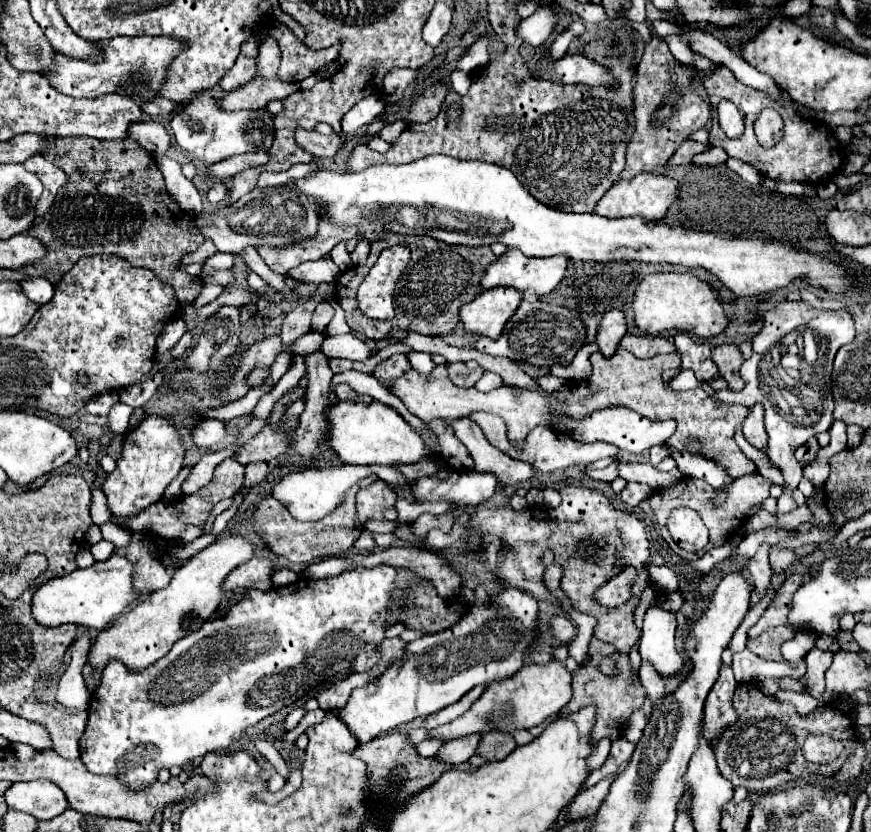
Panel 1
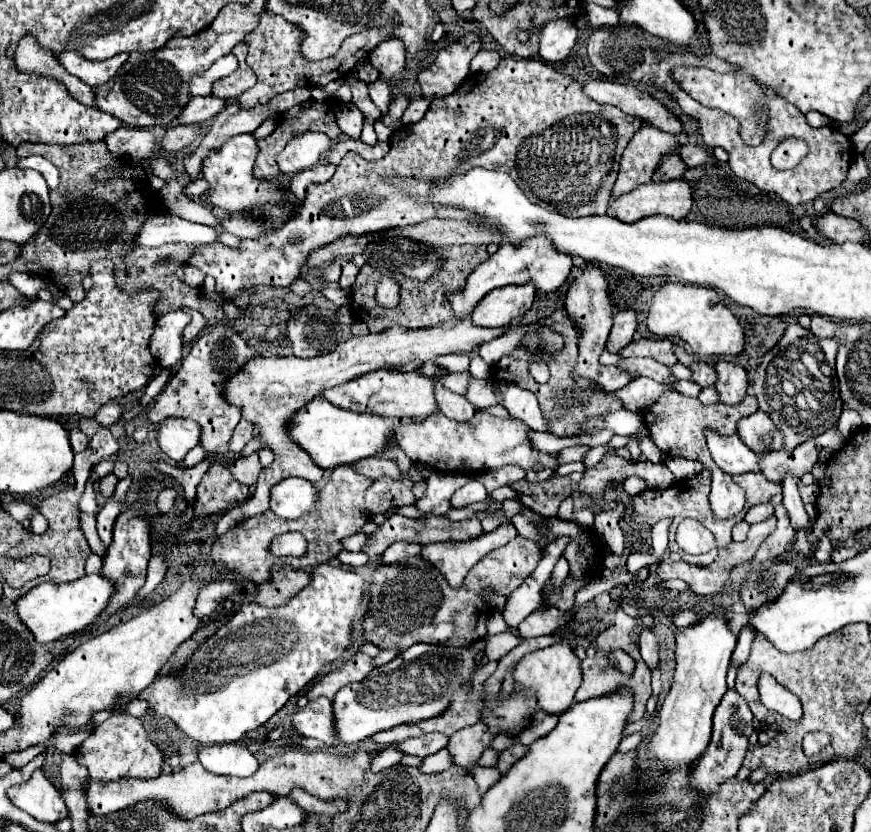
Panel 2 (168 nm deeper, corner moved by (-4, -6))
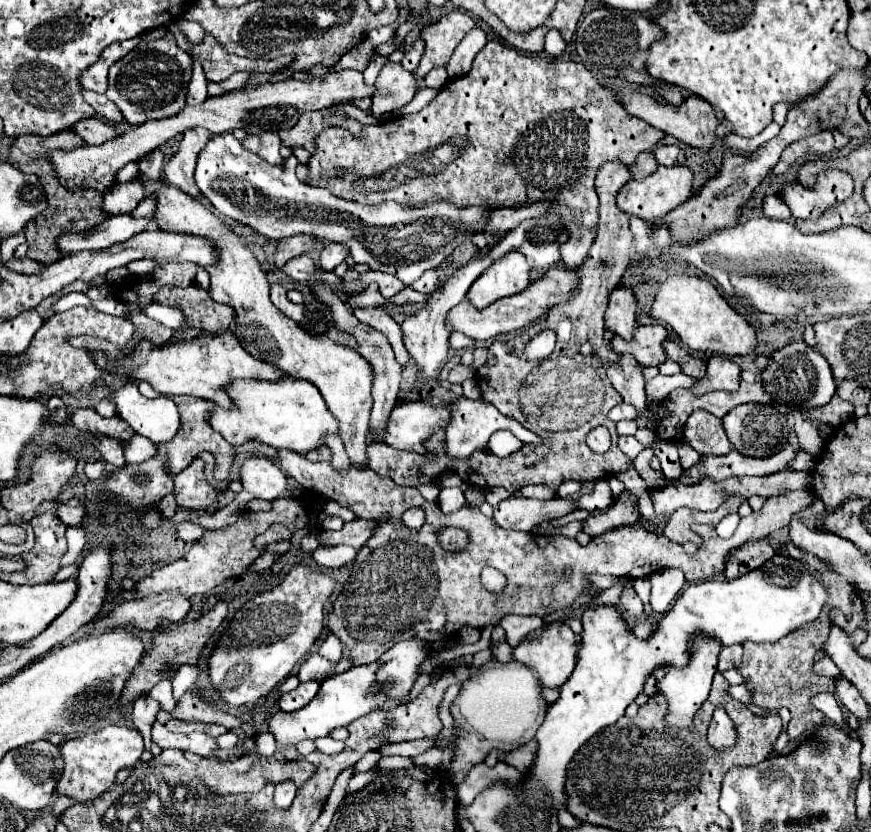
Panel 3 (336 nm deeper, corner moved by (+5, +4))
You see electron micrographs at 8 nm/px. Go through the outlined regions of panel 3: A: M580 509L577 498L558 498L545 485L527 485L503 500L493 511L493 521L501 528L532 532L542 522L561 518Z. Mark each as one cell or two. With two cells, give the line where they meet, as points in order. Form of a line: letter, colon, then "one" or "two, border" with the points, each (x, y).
A: two, border (513, 496), (535, 497), (537, 499), (549, 499), (555, 496)

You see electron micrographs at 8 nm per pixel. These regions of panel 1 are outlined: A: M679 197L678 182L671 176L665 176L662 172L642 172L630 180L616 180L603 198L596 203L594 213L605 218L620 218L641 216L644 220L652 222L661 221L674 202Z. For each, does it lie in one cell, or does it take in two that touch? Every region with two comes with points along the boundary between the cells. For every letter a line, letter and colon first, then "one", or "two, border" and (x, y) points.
A: one

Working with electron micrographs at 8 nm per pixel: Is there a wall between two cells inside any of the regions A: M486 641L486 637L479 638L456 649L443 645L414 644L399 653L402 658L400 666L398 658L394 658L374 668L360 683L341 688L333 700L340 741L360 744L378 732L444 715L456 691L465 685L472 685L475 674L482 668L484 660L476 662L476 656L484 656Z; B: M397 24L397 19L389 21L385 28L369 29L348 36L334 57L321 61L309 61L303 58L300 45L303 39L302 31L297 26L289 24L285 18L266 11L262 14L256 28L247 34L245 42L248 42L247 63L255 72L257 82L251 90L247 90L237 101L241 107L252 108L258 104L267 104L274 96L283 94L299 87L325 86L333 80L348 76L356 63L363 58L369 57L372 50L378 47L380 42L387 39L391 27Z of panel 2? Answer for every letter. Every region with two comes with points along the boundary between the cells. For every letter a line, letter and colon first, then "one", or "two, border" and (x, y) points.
A: one
B: one

